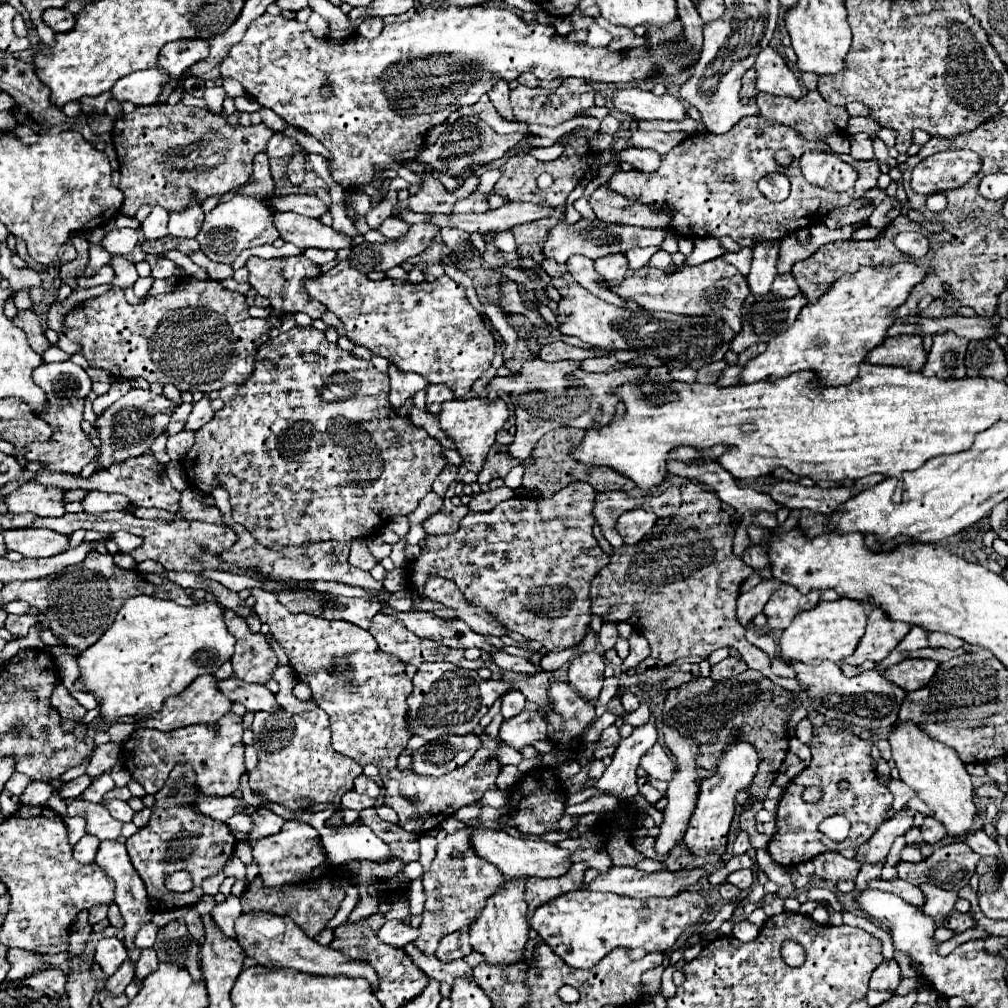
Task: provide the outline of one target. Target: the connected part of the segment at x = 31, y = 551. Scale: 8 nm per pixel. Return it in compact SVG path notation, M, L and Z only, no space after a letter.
M7 529L3 537L7 551L17 551L25 557L53 557L69 549L67 537L51 529Z

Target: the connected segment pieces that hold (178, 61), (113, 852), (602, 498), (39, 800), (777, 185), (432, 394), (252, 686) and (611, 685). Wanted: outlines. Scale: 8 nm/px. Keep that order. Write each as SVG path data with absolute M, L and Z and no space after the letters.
M179 39L167 43L161 49L159 67L163 71L169 71L169 75L173 75L173 87L169 87L165 95L169 95L175 89L175 83L177 79L181 79L183 71L187 71L197 61L205 59L205 55L209 55L209 43L205 43L203 39Z
M113 841L113 843L101 843L99 845L99 851L97 851L97 865L101 865L101 869L115 881L117 889L115 889L115 903L117 907L121 909L121 915L125 919L125 925L123 925L123 933L125 933L125 949L127 951L133 951L137 949L135 947L135 935L137 931L149 923L153 919L153 911L149 907L149 897L147 897L147 891L145 891L145 885L143 885L143 879L137 875L129 855L127 855L127 849L123 843L119 841Z
M617 491L597 493L593 515L601 525L603 537L613 545L613 549L619 549L621 545L625 545L621 535L615 531L617 517L629 509L635 509L635 507L637 507L637 501L633 499L631 493L617 493Z
M31 781L29 787L25 789L25 795L21 795L21 799L25 799L25 803L37 803L37 805L45 805L47 799L53 795L53 785L47 781Z
M769 173L759 181L759 191L769 199L769 201L783 201L789 197L789 187L791 181L785 173Z
M429 385L427 387L427 411L431 411L431 413L437 413L439 409L441 409L441 403L445 401L445 399L453 399L455 395L453 395L453 391L449 389L449 387L445 387L445 385Z
M235 677L219 681L219 691L229 697L233 703L241 703L247 711L277 711L281 709L275 703L275 695L257 683L241 683Z
M607 677L607 679L603 681L603 689L601 689L601 695L599 695L597 705L595 705L597 717L607 711L607 705L609 705L609 701L617 695L617 691L619 691L619 679L617 679L617 677Z

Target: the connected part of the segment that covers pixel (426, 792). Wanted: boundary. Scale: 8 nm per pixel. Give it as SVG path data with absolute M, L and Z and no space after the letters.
M479 733L481 747L475 751L475 755L455 771L443 775L443 777L421 777L413 773L411 769L399 771L399 769L383 769L381 781L385 787L385 805L395 809L399 815L399 825L405 831L413 833L425 833L429 829L435 829L443 823L443 819L451 817L457 809L465 805L473 805L481 801L481 797L497 789L495 779L501 773L501 763L497 761L497 749L503 745L501 739L493 739L487 733Z

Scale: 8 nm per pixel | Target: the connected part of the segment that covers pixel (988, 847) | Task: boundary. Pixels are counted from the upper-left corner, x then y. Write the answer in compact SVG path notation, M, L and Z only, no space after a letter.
M975 831L969 835L969 847L979 855L993 855L999 857L999 845L985 835L985 831Z

